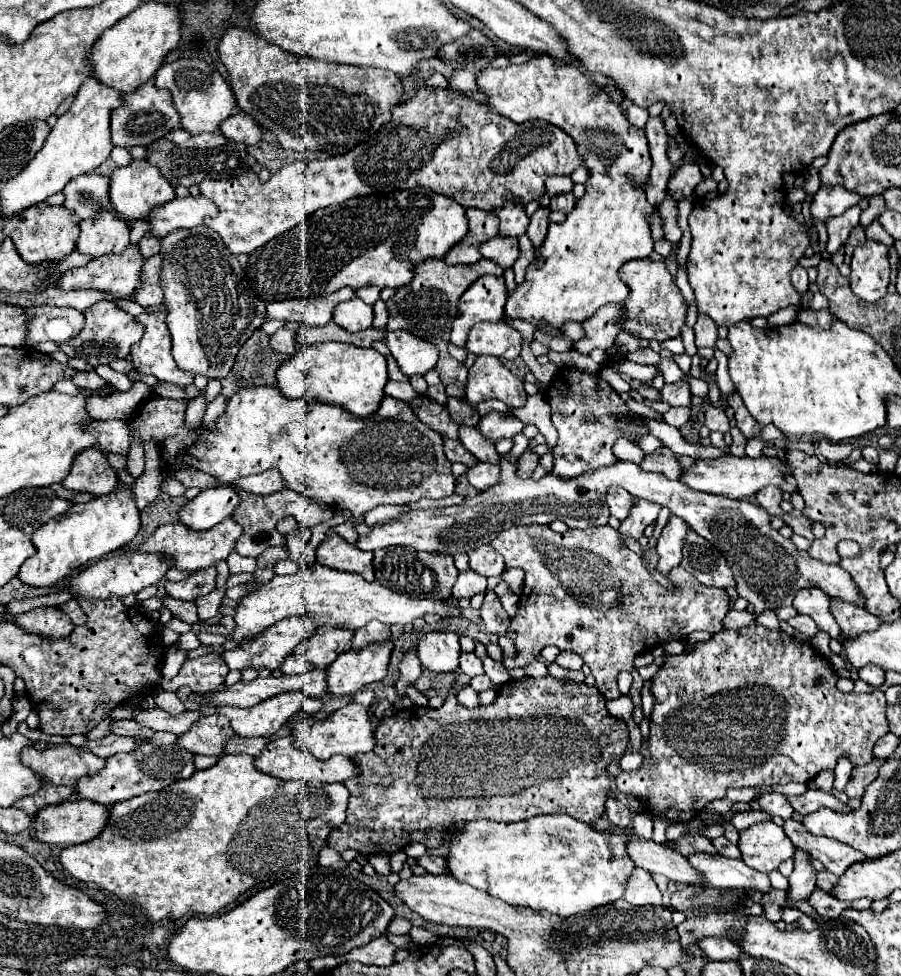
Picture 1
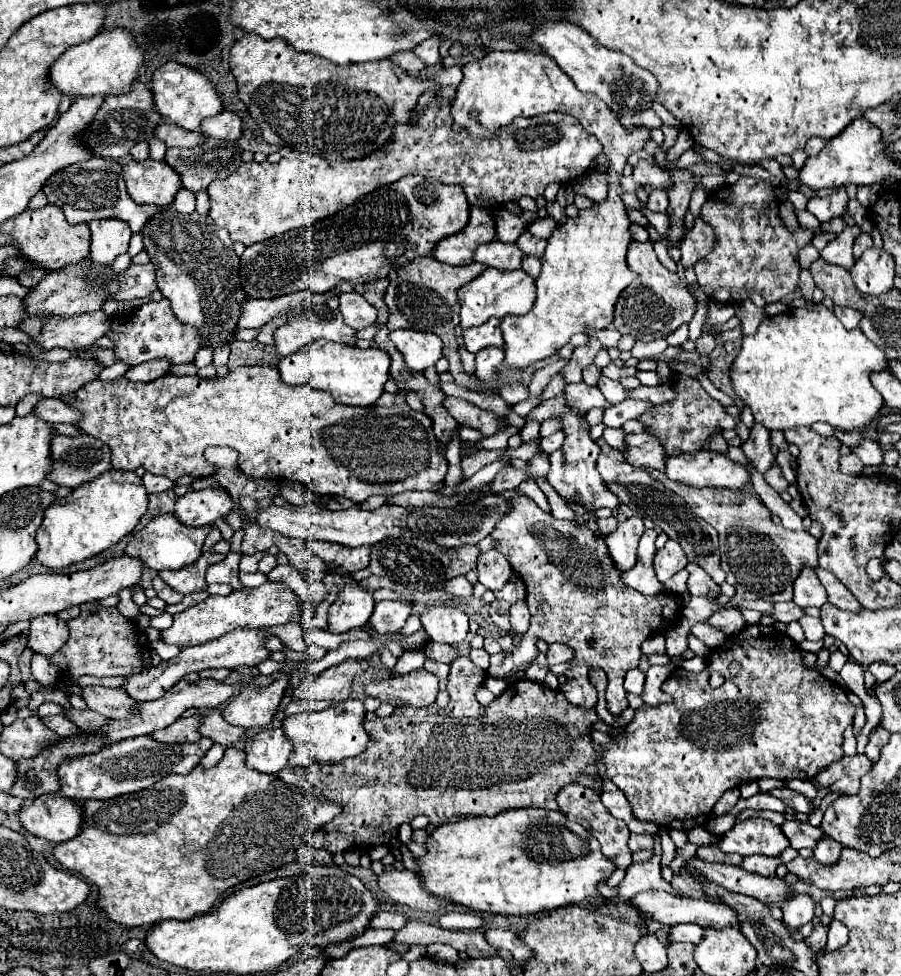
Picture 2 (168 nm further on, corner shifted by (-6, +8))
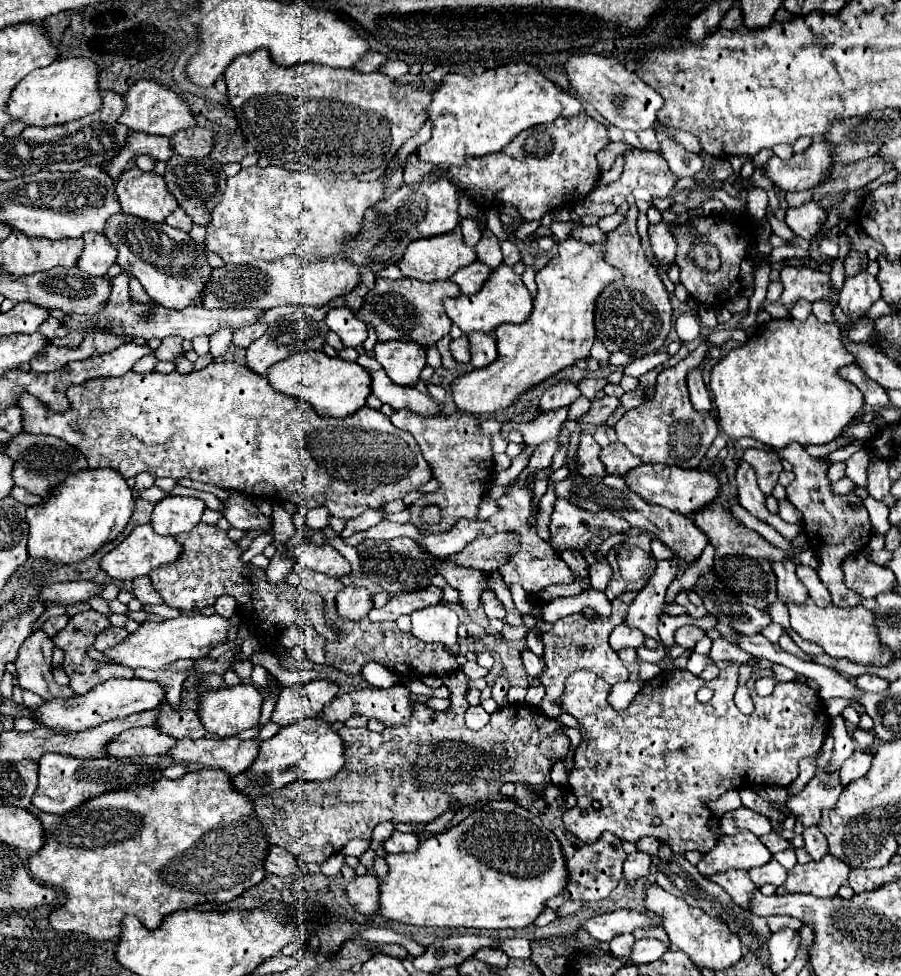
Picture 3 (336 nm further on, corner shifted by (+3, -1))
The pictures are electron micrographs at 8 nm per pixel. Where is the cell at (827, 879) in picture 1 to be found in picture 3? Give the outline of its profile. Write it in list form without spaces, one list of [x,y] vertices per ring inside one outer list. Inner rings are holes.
[[[818,826],[804,828],[802,838],[804,838],[804,848],[808,850],[808,854],[810,854],[814,860],[822,860],[822,858],[828,854],[826,838],[824,838],[824,834],[818,830]]]

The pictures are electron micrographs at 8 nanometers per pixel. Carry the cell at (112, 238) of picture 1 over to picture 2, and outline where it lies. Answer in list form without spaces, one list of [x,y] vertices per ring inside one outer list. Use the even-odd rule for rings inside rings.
[[[101,219],[89,223],[91,227],[91,253],[95,263],[113,263],[117,255],[125,253],[129,247],[131,231],[127,223],[119,219]]]

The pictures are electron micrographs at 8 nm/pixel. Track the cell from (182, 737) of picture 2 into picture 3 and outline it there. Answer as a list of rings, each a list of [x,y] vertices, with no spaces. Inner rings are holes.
[[[130,728],[116,736],[116,740],[108,742],[106,754],[112,758],[154,758],[162,756],[176,744],[176,738],[158,732],[156,728]]]

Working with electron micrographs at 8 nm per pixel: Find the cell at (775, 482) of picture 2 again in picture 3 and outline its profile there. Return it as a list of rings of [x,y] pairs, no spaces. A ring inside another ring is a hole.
[[[744,450],[742,458],[752,464],[752,468],[756,470],[756,478],[758,478],[758,486],[760,490],[768,496],[772,494],[774,486],[778,484],[778,474],[782,472],[782,464],[778,454],[774,452],[764,452],[764,450]]]

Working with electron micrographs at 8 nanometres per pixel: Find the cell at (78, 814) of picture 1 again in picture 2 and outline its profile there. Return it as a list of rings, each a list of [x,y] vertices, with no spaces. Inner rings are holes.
[[[61,793],[41,795],[31,805],[19,811],[23,827],[35,837],[45,837],[53,843],[63,843],[81,833],[83,807],[69,801]]]

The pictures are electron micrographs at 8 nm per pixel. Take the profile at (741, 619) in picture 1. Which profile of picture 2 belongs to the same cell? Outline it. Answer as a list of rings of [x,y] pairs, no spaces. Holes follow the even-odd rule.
[[[737,607],[719,609],[717,613],[713,613],[709,617],[709,623],[713,627],[721,629],[725,635],[735,635],[745,627],[745,619],[743,619],[743,615],[741,615],[741,611]]]

